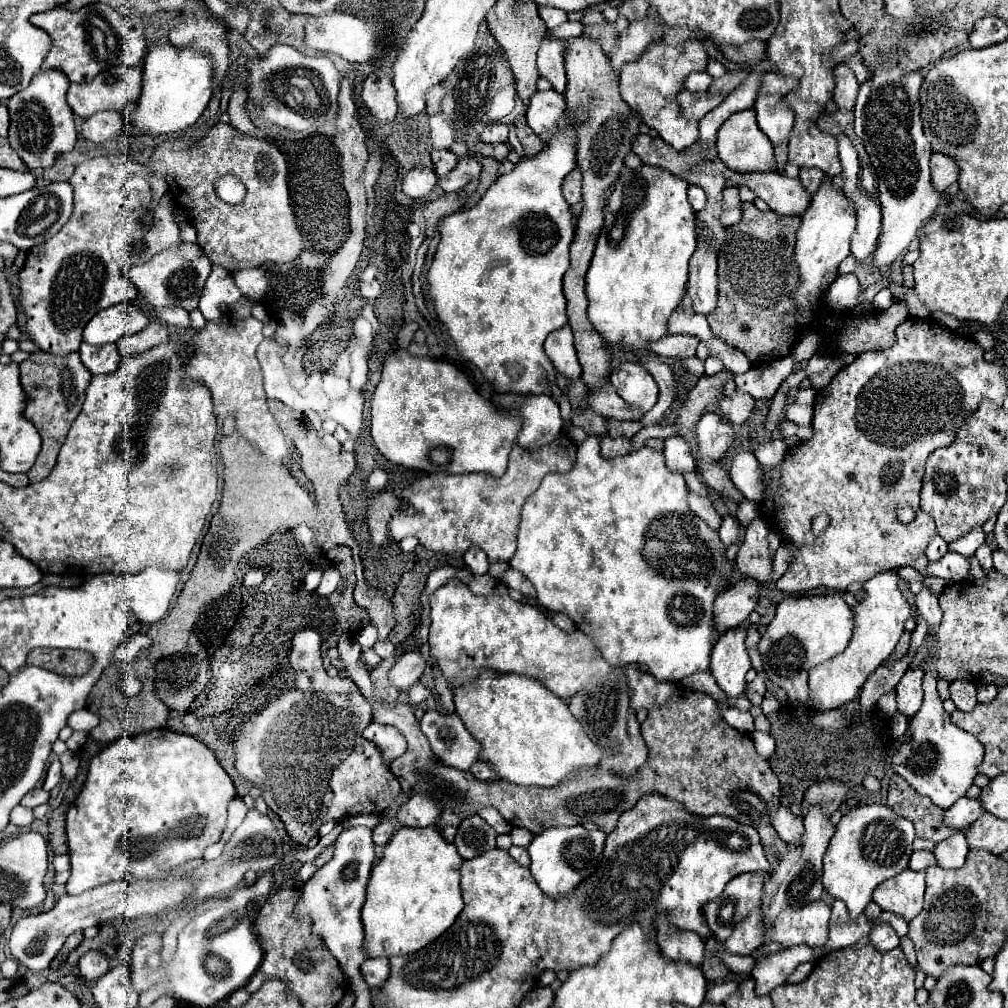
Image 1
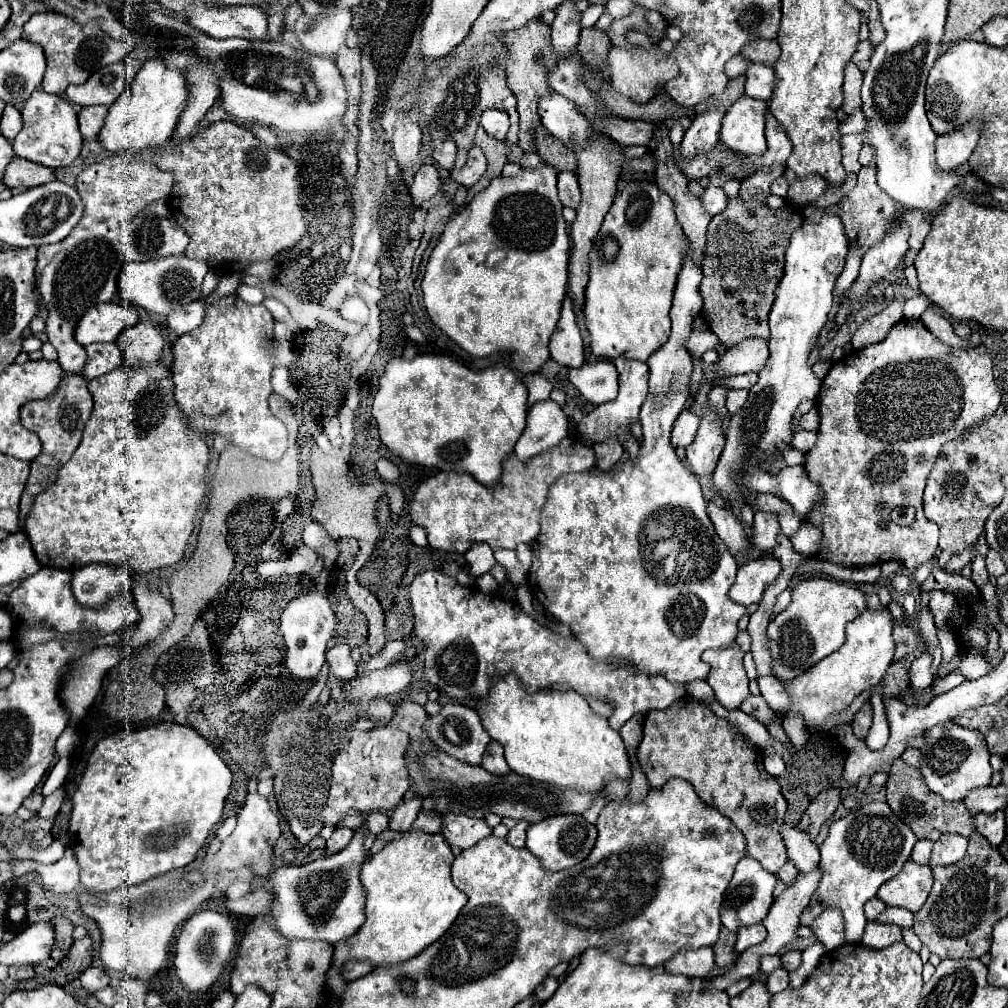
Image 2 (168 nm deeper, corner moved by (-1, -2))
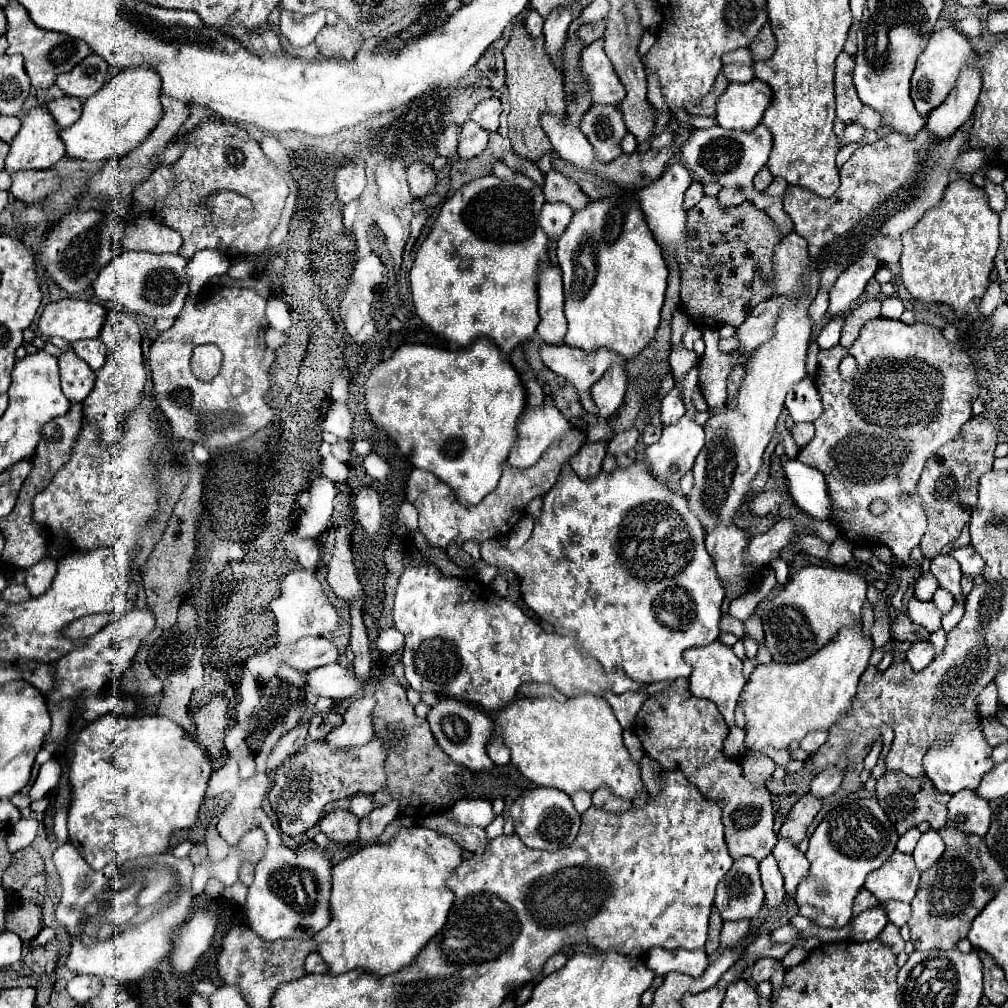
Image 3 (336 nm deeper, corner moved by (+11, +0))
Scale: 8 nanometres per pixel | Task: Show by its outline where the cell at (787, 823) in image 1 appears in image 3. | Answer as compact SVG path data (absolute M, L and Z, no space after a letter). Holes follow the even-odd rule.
M779 837L775 849L773 849L773 857L779 863L779 869L785 877L785 891L787 895L793 895L797 891L799 881L807 875L809 871L809 861L805 857L805 853L799 851L797 845L793 845L793 841Z

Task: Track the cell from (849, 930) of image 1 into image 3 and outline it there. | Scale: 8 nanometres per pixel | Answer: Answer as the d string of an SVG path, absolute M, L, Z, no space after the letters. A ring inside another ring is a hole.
M887 901L883 903L885 911L887 911L887 917L893 925L897 927L903 927L909 919L909 913L911 913L911 905L909 903L903 903L903 901Z

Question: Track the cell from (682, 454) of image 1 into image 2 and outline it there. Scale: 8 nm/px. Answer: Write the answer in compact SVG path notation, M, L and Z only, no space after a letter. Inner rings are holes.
M683 409L681 415L679 415L679 419L673 423L671 445L673 447L687 447L693 441L697 427L699 427L699 417L695 413Z

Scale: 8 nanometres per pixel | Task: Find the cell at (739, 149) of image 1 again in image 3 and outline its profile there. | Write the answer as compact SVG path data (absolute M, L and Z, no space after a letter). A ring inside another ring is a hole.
M755 79L751 83L729 83L725 93L717 99L717 125L731 131L753 131L771 103L771 89Z

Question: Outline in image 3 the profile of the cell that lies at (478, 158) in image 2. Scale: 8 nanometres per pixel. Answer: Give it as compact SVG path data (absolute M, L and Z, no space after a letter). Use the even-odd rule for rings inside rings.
M467 121L461 129L461 137L459 137L459 157L463 161L469 161L473 157L477 157L485 147L487 147L487 137L489 133L485 129L481 129L479 125L475 125L473 121Z

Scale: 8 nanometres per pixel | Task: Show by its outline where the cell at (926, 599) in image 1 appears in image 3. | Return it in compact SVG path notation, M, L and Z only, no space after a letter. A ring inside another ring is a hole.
M961 725L951 743L947 747L931 747L925 757L923 757L923 767L925 767L925 777L937 787L939 793L957 793L963 789L975 789L983 777L993 767L991 761L991 747L985 741L981 725Z

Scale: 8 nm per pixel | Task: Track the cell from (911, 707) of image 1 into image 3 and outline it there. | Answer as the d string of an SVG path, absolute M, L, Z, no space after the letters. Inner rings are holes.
M919 641L913 643L911 649L905 655L905 661L911 665L911 669L917 673L921 669L925 669L929 665L929 661L933 659L933 647L929 641Z

